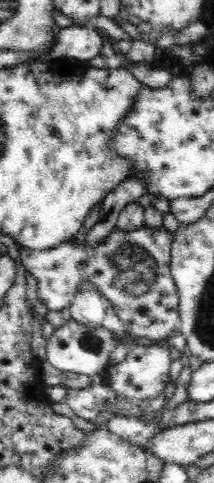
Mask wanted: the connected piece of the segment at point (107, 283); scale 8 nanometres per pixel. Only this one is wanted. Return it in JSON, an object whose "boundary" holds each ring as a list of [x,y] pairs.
{"boundary":[[[141,226],[125,231],[119,227],[112,228],[109,234],[100,240],[89,243],[86,240],[77,242],[77,239],[68,238],[59,242],[53,248],[35,250],[20,247],[20,261],[29,276],[37,280],[37,296],[39,302],[48,312],[59,312],[73,302],[75,294],[83,284],[90,284],[103,298],[110,302],[117,316],[124,322],[125,327],[144,343],[164,341],[170,333],[177,330],[179,320],[179,293],[177,285],[170,271],[171,250],[175,233],[165,226]]]}

